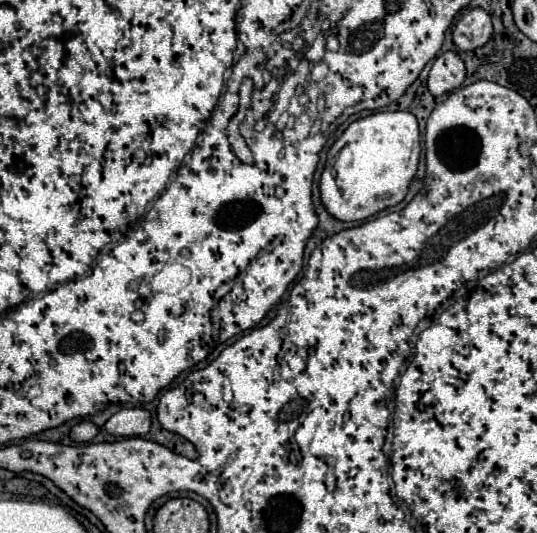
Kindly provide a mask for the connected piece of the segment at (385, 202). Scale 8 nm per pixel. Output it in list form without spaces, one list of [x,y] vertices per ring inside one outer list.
[[[396,110],[396,112],[376,112],[364,116],[352,122],[344,130],[344,134],[334,142],[334,146],[328,150],[326,168],[320,176],[322,204],[338,220],[344,222],[366,220],[368,216],[374,216],[380,210],[396,206],[398,202],[404,200],[408,186],[418,170],[418,160],[420,160],[420,130],[418,130],[418,120],[412,112]]]

